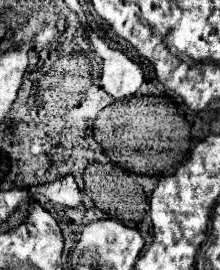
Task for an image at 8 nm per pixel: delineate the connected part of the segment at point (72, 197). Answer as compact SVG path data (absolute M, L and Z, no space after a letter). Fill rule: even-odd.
M63 176L55 182L39 184L35 190L41 192L43 196L47 196L55 204L63 204L63 206L71 206L71 208L81 204L81 192L79 192L79 186L73 176Z

